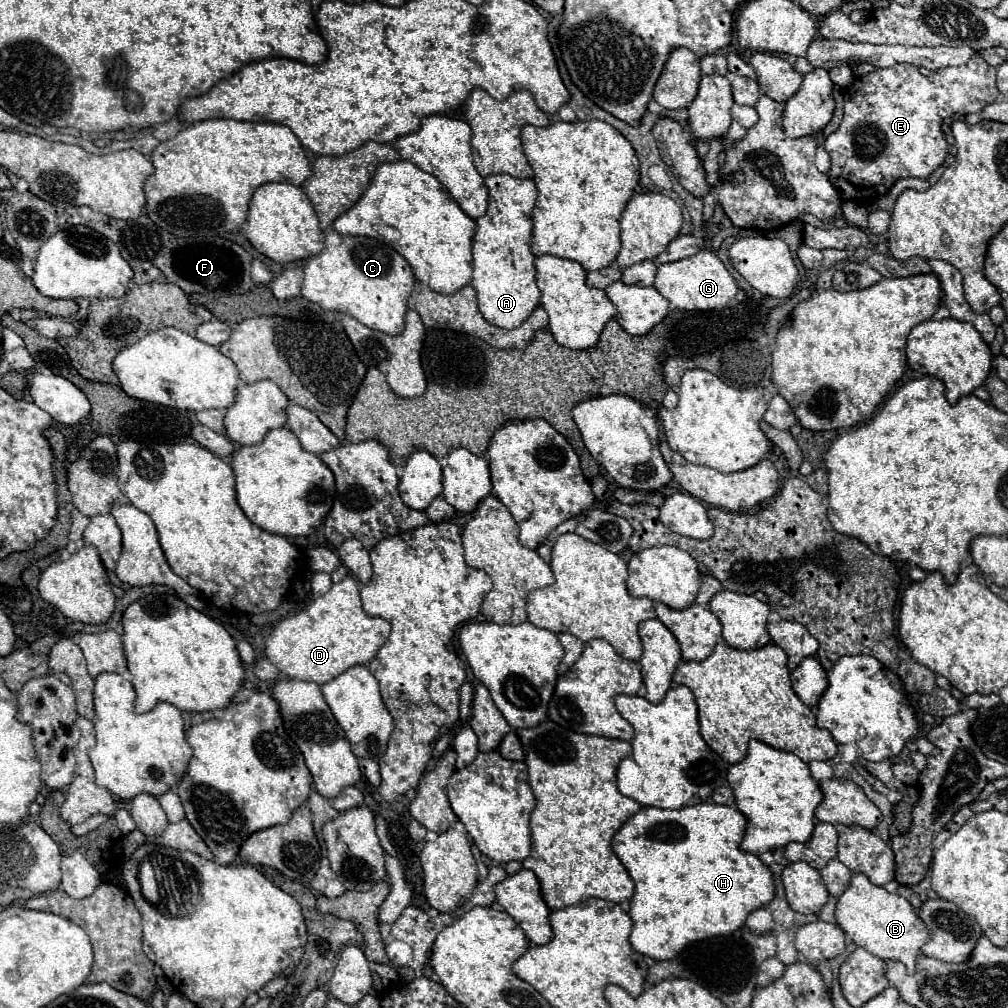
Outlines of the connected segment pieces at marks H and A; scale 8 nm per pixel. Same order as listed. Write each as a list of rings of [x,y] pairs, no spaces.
[[[701,802],[701,804],[679,808],[679,810],[663,810],[663,808],[645,806],[621,826],[621,830],[613,838],[613,850],[621,858],[623,866],[627,868],[627,872],[631,874],[631,878],[635,882],[635,894],[631,898],[629,916],[633,920],[631,946],[639,954],[645,954],[645,956],[649,956],[653,960],[671,960],[691,942],[705,940],[711,938],[711,936],[727,936],[735,932],[735,930],[739,930],[753,910],[763,908],[765,904],[769,904],[775,898],[775,884],[773,884],[773,876],[771,876],[769,868],[759,860],[759,856],[749,854],[745,850],[739,850],[739,844],[741,844],[741,840],[745,836],[745,826],[747,826],[747,818],[735,806],[719,806],[719,804],[713,804],[713,802]]]
[[[491,174],[485,178],[489,188],[487,214],[477,220],[473,236],[473,282],[479,310],[485,320],[499,328],[521,326],[539,306],[541,292],[535,284],[535,256],[531,252],[533,206],[537,188],[533,180],[513,178],[509,174]]]

